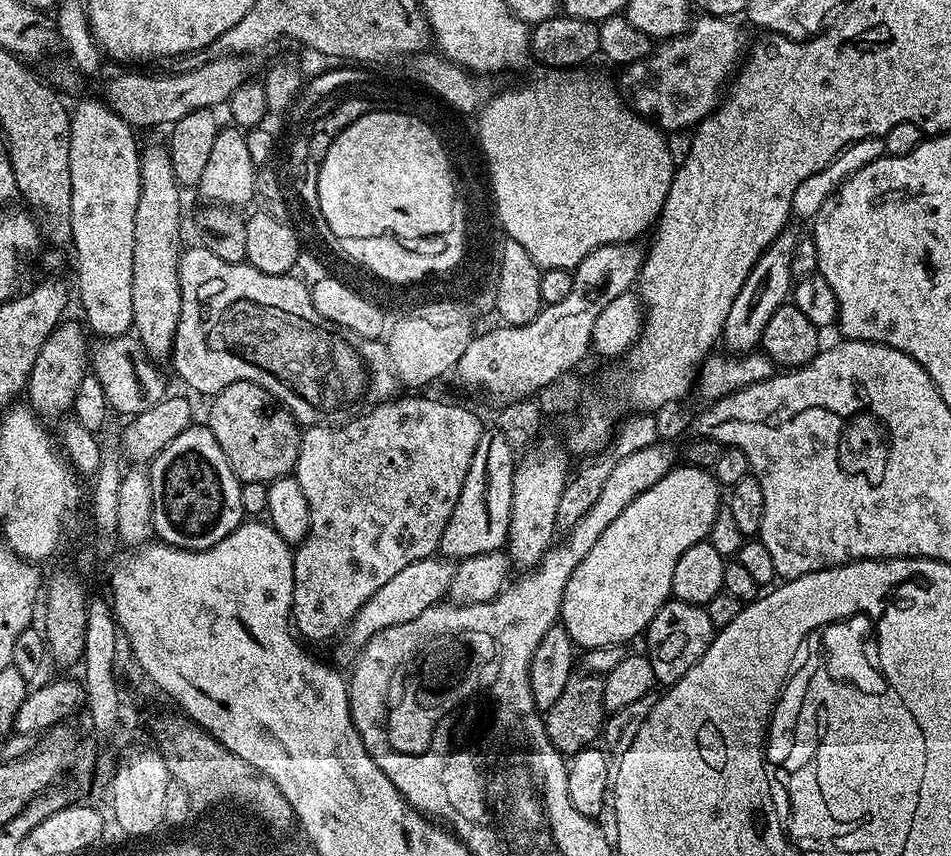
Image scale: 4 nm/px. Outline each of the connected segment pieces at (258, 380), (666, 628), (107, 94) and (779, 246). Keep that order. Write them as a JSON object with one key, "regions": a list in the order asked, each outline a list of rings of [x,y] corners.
{"regions":[[[[203,246],[187,247],[180,256],[180,321],[170,357],[177,374],[205,398],[215,396],[234,382],[257,384],[287,408],[300,426],[331,425],[337,418],[351,413],[351,408],[371,390],[372,384],[376,384],[377,401],[389,399],[398,388],[398,381],[388,360],[387,347],[379,339],[363,340],[358,334],[345,332],[322,318],[312,301],[309,285],[294,277],[266,274],[247,262],[222,262],[218,254],[210,254]]],[[[675,598],[669,599],[668,603],[663,604],[654,614],[654,618],[648,623],[646,637],[648,636],[648,649],[646,655],[650,666],[656,675],[656,684],[671,686],[706,654],[710,646],[714,629],[707,611],[699,604],[687,604]]],[[[224,56],[220,60],[211,60],[189,72],[179,72],[172,76],[143,76],[140,72],[128,72],[125,76],[116,76],[104,88],[103,99],[107,105],[131,125],[133,129],[148,128],[151,124],[171,126],[176,121],[186,118],[194,110],[215,109],[216,104],[223,105],[245,83],[243,59],[236,56]]],[[[799,223],[786,224],[768,245],[766,251],[758,258],[758,262],[750,270],[746,282],[742,282],[742,290],[738,290],[738,298],[734,298],[734,306],[730,306],[730,314],[726,314],[726,322],[722,333],[722,344],[732,354],[751,352],[762,338],[762,330],[766,330],[766,322],[770,322],[774,310],[778,310],[789,299],[794,277],[792,260],[797,242],[802,239]]]]}

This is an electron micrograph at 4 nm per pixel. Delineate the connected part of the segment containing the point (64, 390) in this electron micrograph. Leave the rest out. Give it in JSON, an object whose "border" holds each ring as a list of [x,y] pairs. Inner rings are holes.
{"border":[[[65,318],[48,335],[38,358],[34,358],[34,366],[28,375],[26,397],[29,400],[27,403],[41,421],[59,421],[71,409],[74,394],[78,394],[78,386],[82,386],[90,364],[90,343],[88,344],[87,335],[89,333],[80,320],[78,322]]]}

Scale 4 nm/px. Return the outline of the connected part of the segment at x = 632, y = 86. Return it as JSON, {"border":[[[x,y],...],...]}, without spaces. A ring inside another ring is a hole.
{"border":[[[708,14],[697,15],[691,28],[681,36],[657,43],[646,59],[629,64],[621,71],[624,73],[620,76],[619,87],[622,92],[624,87],[627,103],[639,115],[655,121],[661,129],[691,129],[699,124],[717,107],[722,89],[741,59],[740,32],[732,25],[735,23],[715,14],[704,15]]]}

